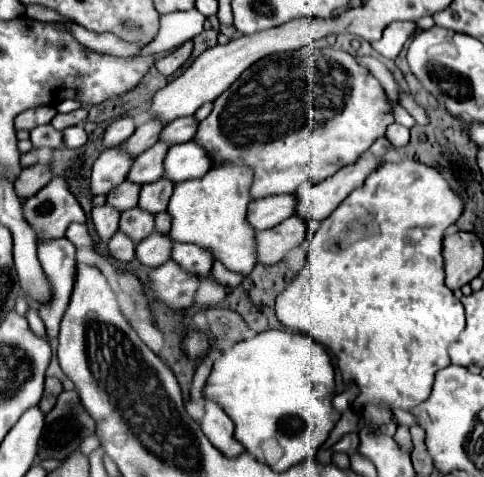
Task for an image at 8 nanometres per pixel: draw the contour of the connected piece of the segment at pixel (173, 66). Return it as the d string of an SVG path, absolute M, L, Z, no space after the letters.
M184 42L180 48L172 50L170 54L166 54L164 58L156 60L156 68L162 76L170 76L174 74L188 58L190 58L190 52L192 52L192 42Z

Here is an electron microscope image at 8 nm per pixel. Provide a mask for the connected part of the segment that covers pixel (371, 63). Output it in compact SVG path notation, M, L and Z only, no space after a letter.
M362 57L358 59L358 61L379 80L388 97L391 100L394 100L394 102L397 102L400 90L389 69L385 65L379 64L379 62L373 57Z

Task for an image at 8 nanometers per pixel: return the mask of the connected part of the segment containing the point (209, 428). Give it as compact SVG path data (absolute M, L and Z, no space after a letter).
M206 402L206 414L202 420L202 432L206 434L212 444L226 456L226 458L236 458L244 452L244 446L234 438L234 424L232 420L222 412L218 404Z

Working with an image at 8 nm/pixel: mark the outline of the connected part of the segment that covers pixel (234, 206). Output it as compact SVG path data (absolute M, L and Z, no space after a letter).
M222 164L220 168L208 170L200 180L188 180L174 186L174 194L168 204L168 214L172 218L170 238L174 242L188 242L204 248L214 260L222 262L228 270L248 276L257 263L252 236L254 230L248 228L246 208L250 204L248 188L252 182L252 172L244 166Z

